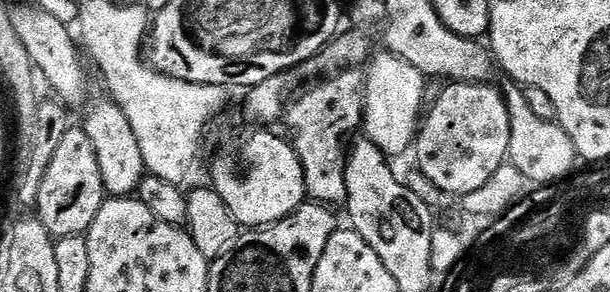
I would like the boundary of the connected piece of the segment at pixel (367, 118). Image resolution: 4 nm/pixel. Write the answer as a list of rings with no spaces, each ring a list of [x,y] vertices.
[[[385,50],[379,52],[379,56],[377,53],[369,61],[364,72],[362,123],[365,139],[371,140],[378,148],[390,150],[393,144],[402,144],[406,136],[413,137],[417,133],[424,112],[422,99],[426,96],[428,80],[420,70],[416,70],[416,66],[404,62],[404,58]]]

